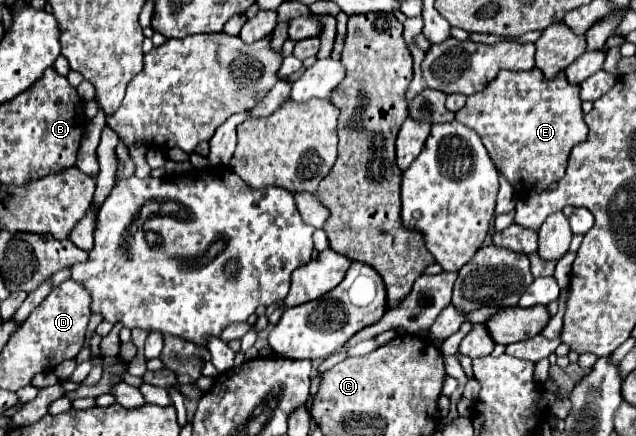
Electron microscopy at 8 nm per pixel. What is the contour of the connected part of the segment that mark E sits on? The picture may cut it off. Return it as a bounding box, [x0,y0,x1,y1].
[456,67,588,197]

